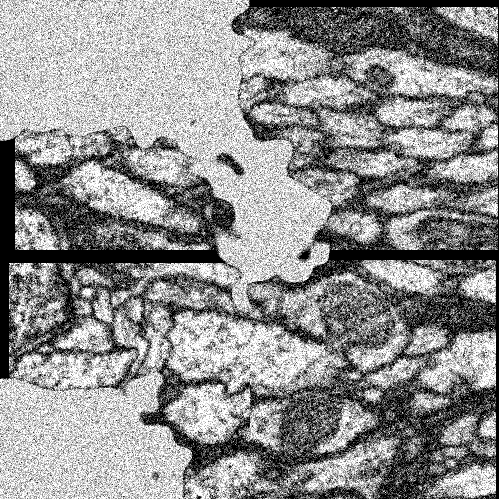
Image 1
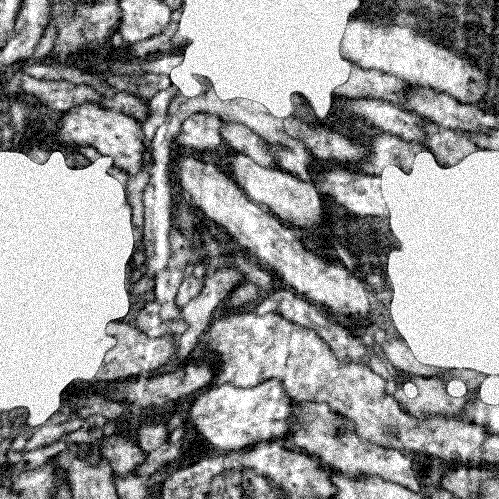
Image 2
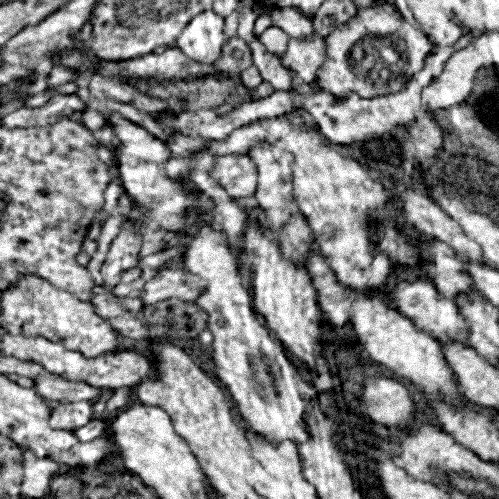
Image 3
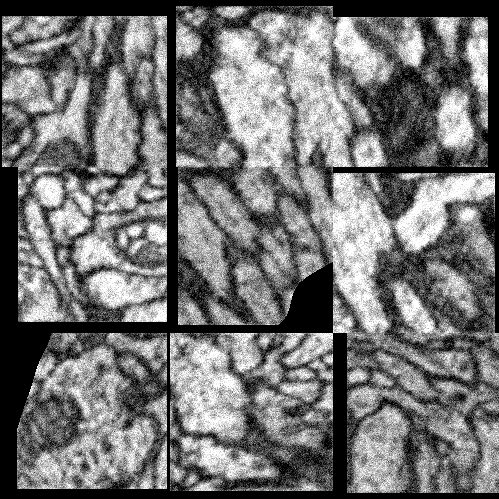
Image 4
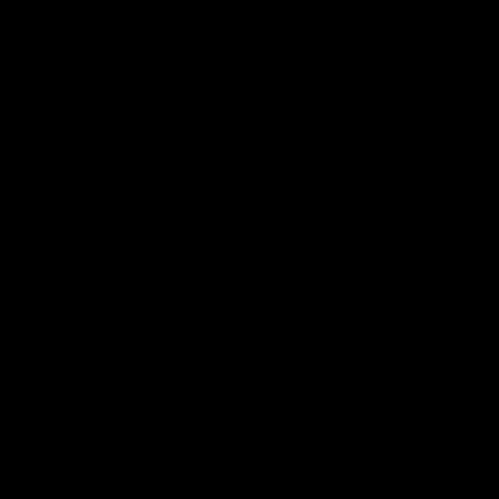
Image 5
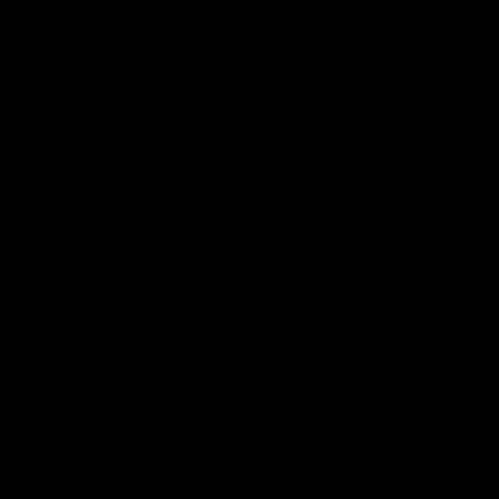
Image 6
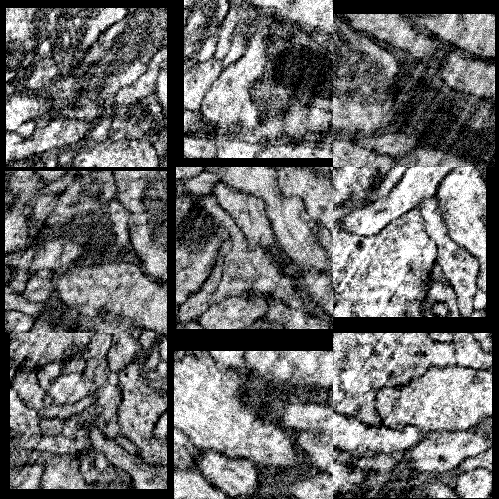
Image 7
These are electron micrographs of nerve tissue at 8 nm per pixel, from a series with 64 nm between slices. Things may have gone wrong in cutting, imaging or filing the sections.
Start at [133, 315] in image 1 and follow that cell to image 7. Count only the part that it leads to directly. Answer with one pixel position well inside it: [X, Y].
[23, 179]

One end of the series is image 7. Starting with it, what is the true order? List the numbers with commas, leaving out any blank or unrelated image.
7, 4, 3, 2, 1

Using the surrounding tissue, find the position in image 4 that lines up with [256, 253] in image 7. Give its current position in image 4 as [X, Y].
[103, 32]

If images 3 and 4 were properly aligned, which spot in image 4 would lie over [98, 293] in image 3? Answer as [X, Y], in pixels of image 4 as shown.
[258, 373]

